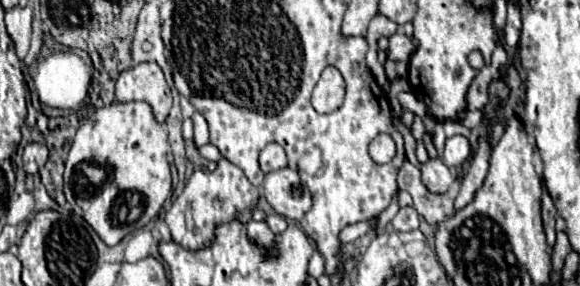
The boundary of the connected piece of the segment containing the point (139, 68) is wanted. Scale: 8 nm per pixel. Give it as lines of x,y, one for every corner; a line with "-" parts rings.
139,63
129,71
123,71
115,85
115,99
145,101
151,105
155,119
163,125
171,109
171,89
157,63

